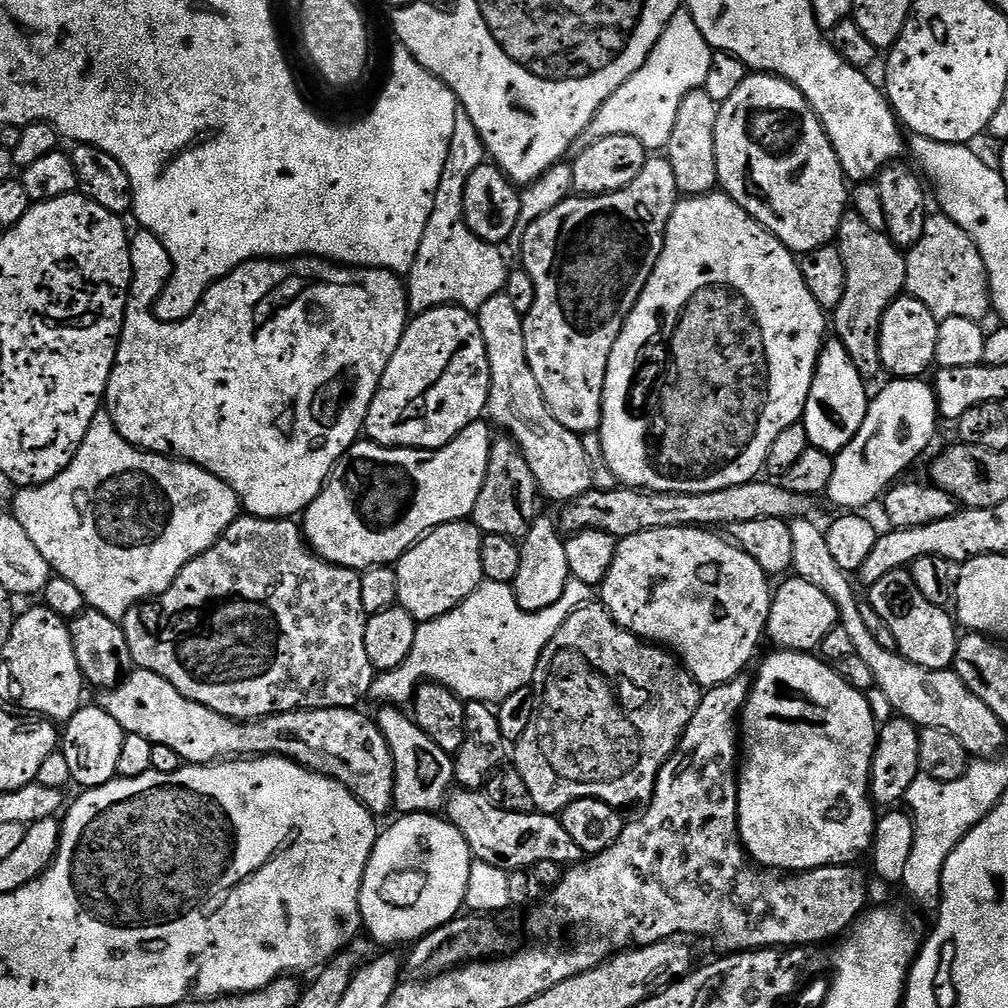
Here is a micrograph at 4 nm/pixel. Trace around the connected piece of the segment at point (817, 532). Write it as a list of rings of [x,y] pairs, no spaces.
[[[805,518],[789,523],[790,538],[794,538],[794,562],[792,563],[795,575],[801,580],[810,582],[810,586],[818,586],[830,602],[838,610],[840,619],[839,627],[846,630],[846,635],[854,641],[855,656],[866,662],[870,674],[874,674],[874,685],[890,698],[890,709],[897,717],[903,718],[915,724],[917,729],[937,728],[947,730],[954,734],[962,746],[966,746],[969,757],[995,758],[1005,751],[1004,732],[1006,725],[1000,721],[998,714],[978,698],[958,678],[954,670],[943,668],[942,670],[930,670],[910,662],[899,652],[886,650],[886,646],[878,643],[878,638],[870,634],[866,622],[862,618],[860,609],[861,601],[856,600],[856,588],[853,577],[834,562],[830,554],[830,545],[824,537],[825,529],[815,524],[815,519]]]

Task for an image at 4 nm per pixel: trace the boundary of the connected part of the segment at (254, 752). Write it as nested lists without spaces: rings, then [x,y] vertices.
[[[145,668],[133,670],[117,688],[107,689],[98,700],[99,707],[105,708],[124,728],[127,734],[138,734],[150,743],[170,746],[185,765],[215,764],[225,758],[255,758],[258,756],[284,756],[317,772],[337,780],[356,795],[358,802],[366,806],[372,815],[383,818],[394,805],[394,772],[390,746],[371,715],[363,716],[356,708],[301,708],[299,712],[280,712],[276,716],[263,716],[260,720],[231,720],[190,698],[186,698],[166,678]]]

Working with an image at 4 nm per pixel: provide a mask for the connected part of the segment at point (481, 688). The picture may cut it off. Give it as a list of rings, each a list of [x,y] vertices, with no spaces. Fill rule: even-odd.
[[[569,579],[566,590],[562,590],[562,598],[537,612],[523,612],[512,593],[512,585],[485,580],[454,610],[442,614],[433,620],[425,620],[416,629],[414,646],[410,646],[410,654],[406,654],[406,662],[402,662],[392,672],[379,673],[373,679],[371,699],[381,700],[384,706],[404,706],[416,695],[421,684],[440,684],[448,688],[461,700],[480,700],[489,706],[503,702],[518,690],[528,688],[532,683],[532,675],[536,672],[540,649],[545,648],[554,638],[556,631],[566,622],[566,618],[576,608],[589,603],[593,599],[593,585],[581,580]]]

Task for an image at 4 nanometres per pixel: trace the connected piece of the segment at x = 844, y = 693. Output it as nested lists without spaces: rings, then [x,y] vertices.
[[[773,651],[773,656],[764,660],[756,680],[751,681],[748,701],[744,703],[742,713],[742,767],[738,772],[738,791],[740,793],[740,843],[744,851],[757,865],[768,868],[781,868],[784,872],[801,872],[807,874],[813,868],[830,868],[833,866],[848,866],[860,855],[867,853],[872,847],[872,840],[876,837],[877,809],[870,795],[870,777],[872,775],[872,755],[876,749],[876,733],[878,721],[870,714],[868,697],[857,688],[851,688],[833,665],[820,659],[819,655],[807,652]]]

